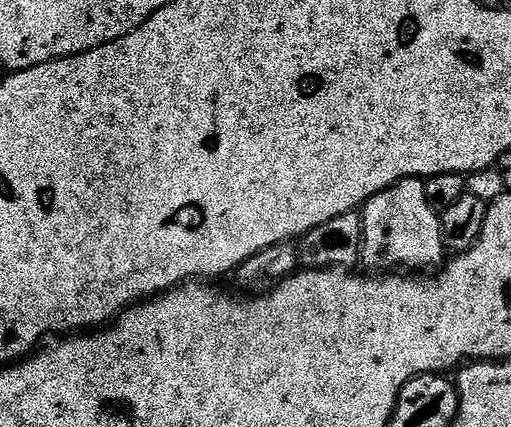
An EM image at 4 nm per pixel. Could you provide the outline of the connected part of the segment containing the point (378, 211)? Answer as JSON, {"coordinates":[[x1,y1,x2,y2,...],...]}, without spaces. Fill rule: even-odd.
{"coordinates":[[406,177,366,202,361,210,360,261,370,268,367,270,430,271,443,264,447,250,442,242,442,218,428,204,428,195,424,195,425,186,423,178]]}

